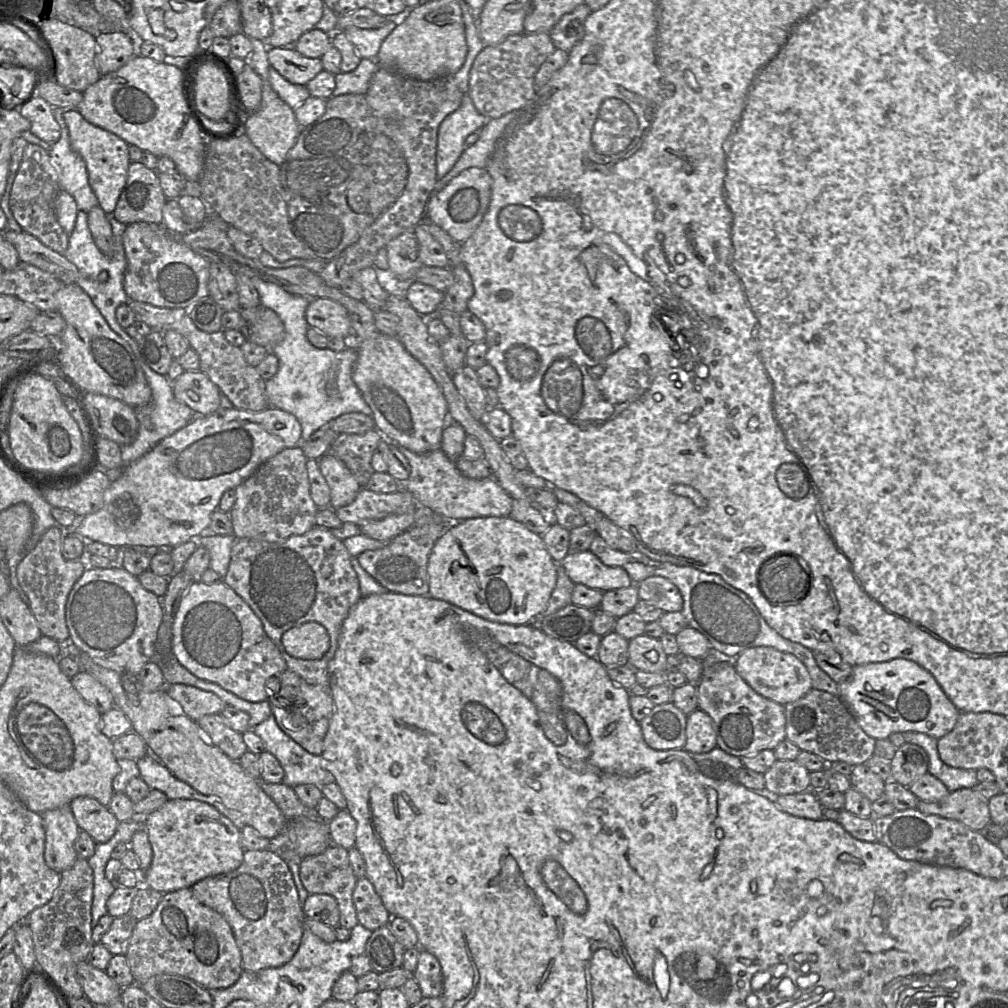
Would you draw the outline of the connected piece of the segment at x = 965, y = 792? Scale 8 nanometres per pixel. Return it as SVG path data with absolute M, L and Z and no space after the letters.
M962 788L937 802L919 800L917 809L924 814L957 820L972 830L985 831L991 823L988 800L971 788Z

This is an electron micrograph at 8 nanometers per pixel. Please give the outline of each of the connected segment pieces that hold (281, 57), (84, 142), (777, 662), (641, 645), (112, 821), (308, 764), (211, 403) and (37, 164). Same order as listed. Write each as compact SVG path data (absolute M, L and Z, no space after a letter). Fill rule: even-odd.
M293 46L268 49L268 60L292 84L306 85L323 71L320 58L308 58L301 55Z
M77 109L64 112L72 148L83 158L88 173L88 182L98 199L99 206L111 215L123 190L131 163L129 144L115 134L89 123Z
M751 647L733 659L737 673L758 694L781 705L794 702L812 689L809 672L795 655L771 647Z
M642 634L629 640L628 665L635 671L664 672L667 656L659 638ZM650 650L657 651L658 659L656 662L646 659L645 653Z
M77 797L69 807L81 831L87 832L98 843L108 842L119 824L116 816L95 798Z
M272 714L253 728L264 743L265 750L280 762L285 776L282 783L294 788L299 784L315 784L317 787L334 783L333 774L321 767L322 756L306 751L282 731Z
M200 370L184 371L172 383L172 391L179 402L203 416L220 408L220 389Z
M28 144L11 188L9 207L24 232L64 256L69 235L62 229L55 214L55 199L60 190L58 175L49 153L38 145Z

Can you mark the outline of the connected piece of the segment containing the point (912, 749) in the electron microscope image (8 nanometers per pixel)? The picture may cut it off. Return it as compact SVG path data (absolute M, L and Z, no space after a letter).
M906 742L897 748L890 761L891 780L909 787L928 772L928 762L928 755L922 747Z

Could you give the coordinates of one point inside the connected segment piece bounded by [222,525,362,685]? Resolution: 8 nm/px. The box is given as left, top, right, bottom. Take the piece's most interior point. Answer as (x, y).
(309, 578)

